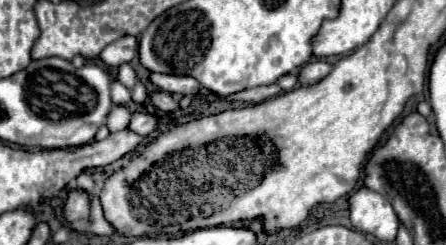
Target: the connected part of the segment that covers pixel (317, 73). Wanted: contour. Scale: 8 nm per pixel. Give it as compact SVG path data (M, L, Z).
M311 61L299 71L299 83L301 85L315 85L323 77L327 77L331 71L331 65L325 61Z

